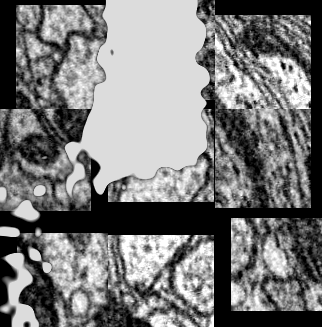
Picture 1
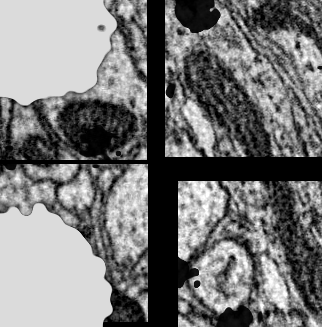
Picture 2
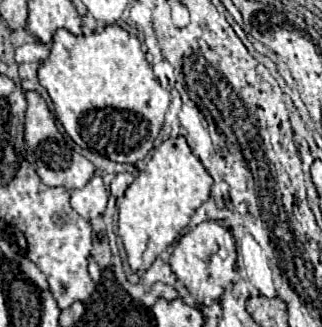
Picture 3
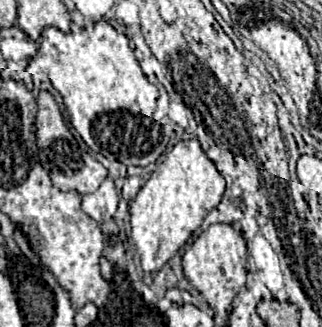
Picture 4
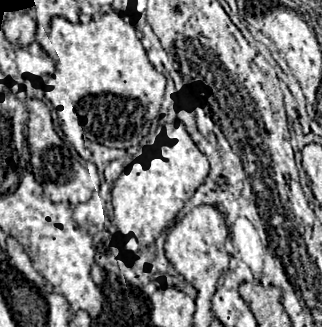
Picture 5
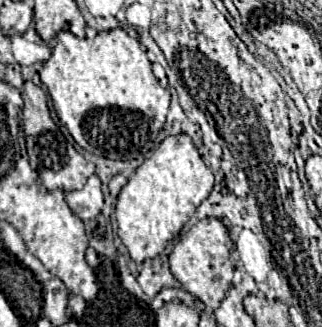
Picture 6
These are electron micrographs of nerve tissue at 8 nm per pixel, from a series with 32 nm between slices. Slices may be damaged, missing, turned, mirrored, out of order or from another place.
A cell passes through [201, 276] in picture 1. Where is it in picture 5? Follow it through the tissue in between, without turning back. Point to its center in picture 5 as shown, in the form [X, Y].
[196, 246]

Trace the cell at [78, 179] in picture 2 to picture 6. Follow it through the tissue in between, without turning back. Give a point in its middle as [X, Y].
[87, 204]

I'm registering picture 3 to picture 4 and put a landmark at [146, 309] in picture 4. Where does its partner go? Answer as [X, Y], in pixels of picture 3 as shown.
[134, 306]

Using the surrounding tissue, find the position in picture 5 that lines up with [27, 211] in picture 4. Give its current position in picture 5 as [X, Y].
[20, 222]

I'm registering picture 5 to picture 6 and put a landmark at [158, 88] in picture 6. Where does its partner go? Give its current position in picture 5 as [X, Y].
[153, 74]

